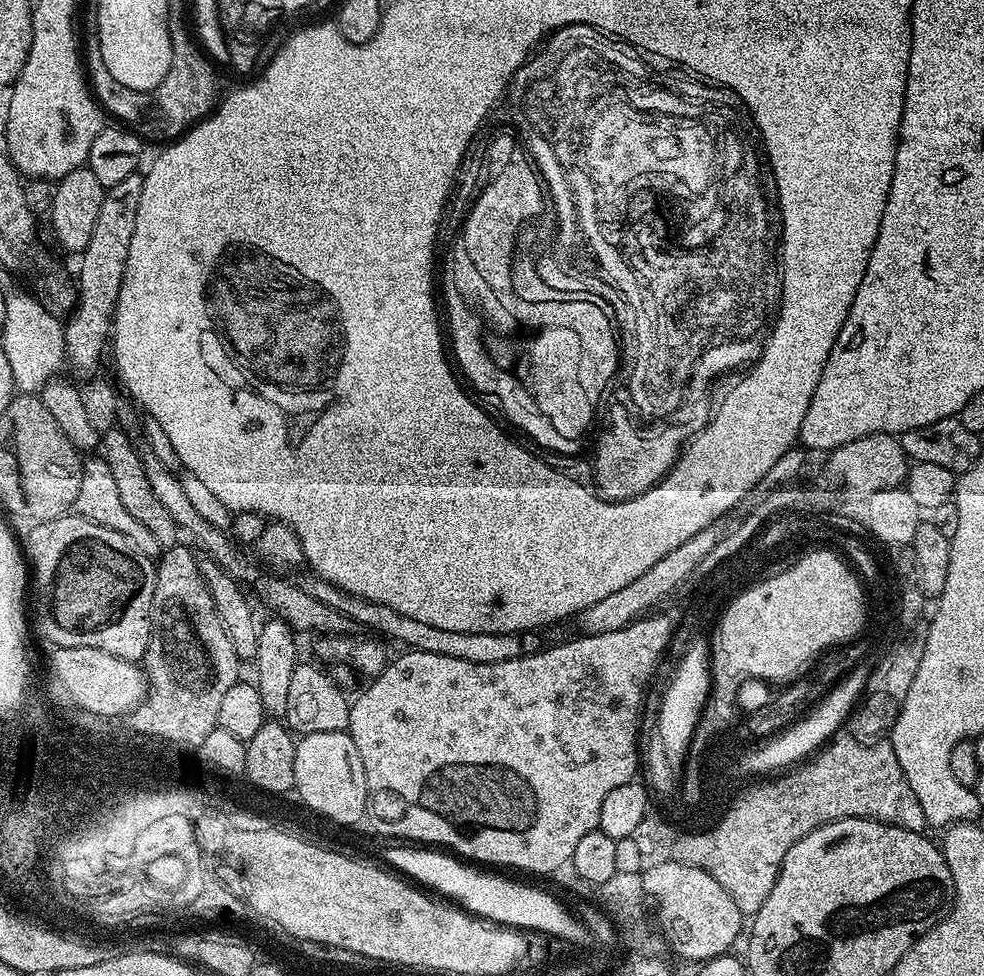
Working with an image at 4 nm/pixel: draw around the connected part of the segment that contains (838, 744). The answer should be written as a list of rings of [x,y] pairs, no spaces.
[[[836,734],[807,762],[775,778],[766,779],[763,788],[752,788],[732,809],[731,816],[724,820],[724,885],[720,890],[734,898],[734,906],[738,906],[740,913],[754,914],[762,902],[766,902],[770,890],[774,890],[774,882],[790,846],[832,820],[862,818],[876,820],[879,824],[893,824],[911,832],[925,831],[924,811],[922,806],[918,806],[918,798],[914,798],[910,782],[906,782],[906,774],[902,772],[888,772],[888,788],[834,788],[834,782],[850,782],[850,766],[866,766],[868,750],[882,750],[882,740],[877,744],[862,746],[862,742],[854,742],[852,736]]]

